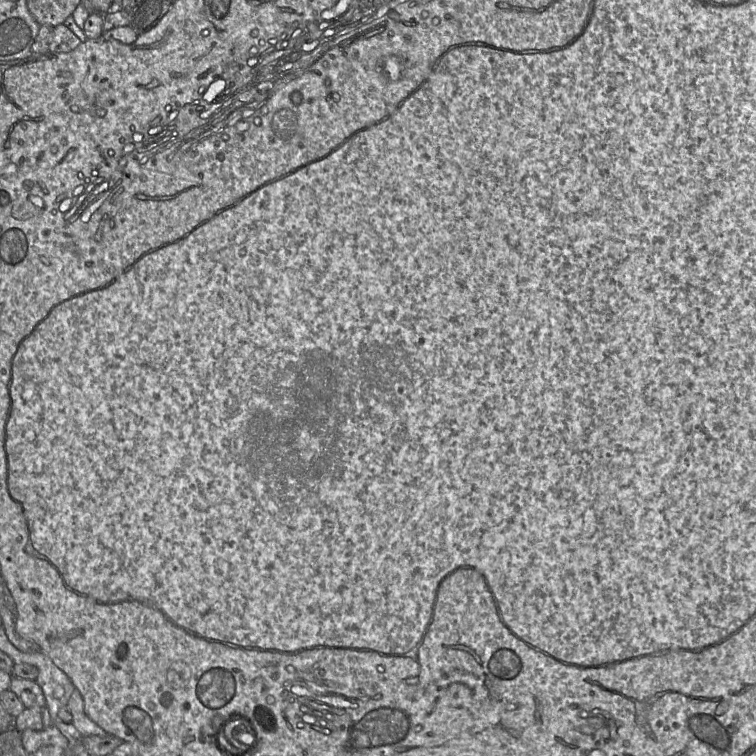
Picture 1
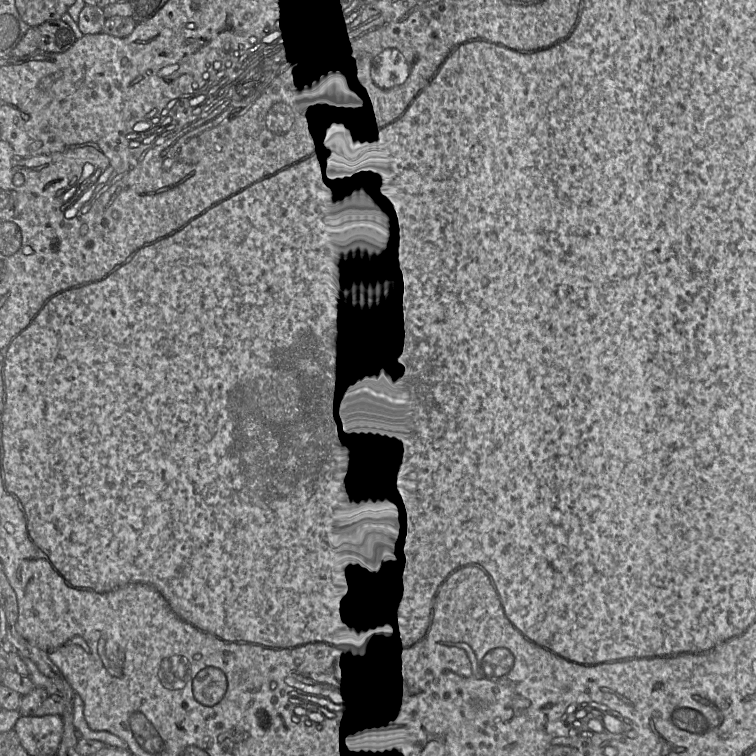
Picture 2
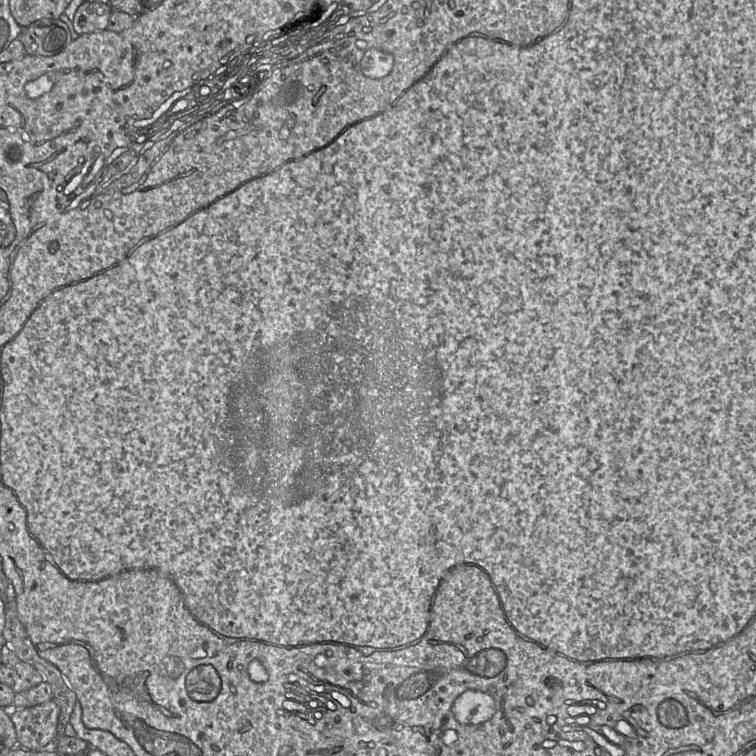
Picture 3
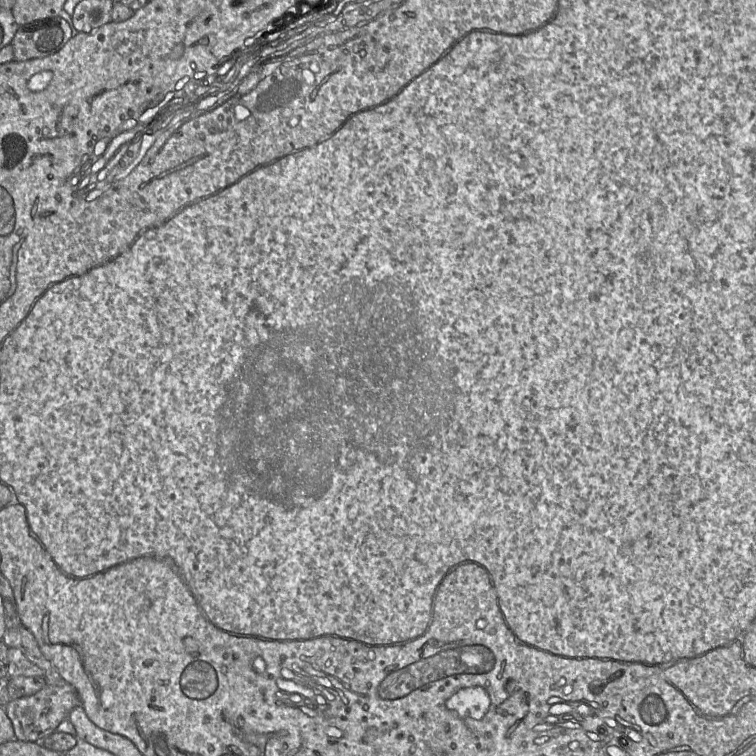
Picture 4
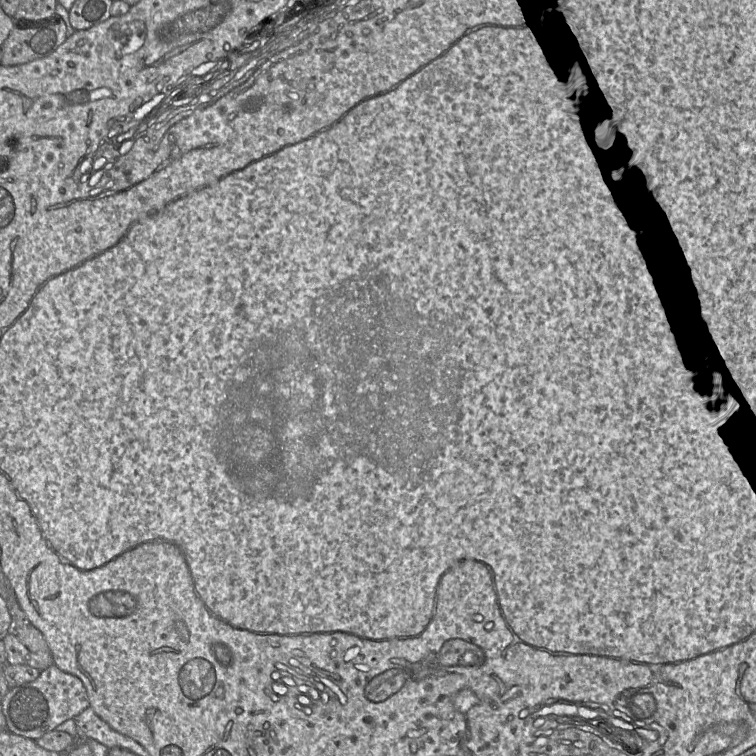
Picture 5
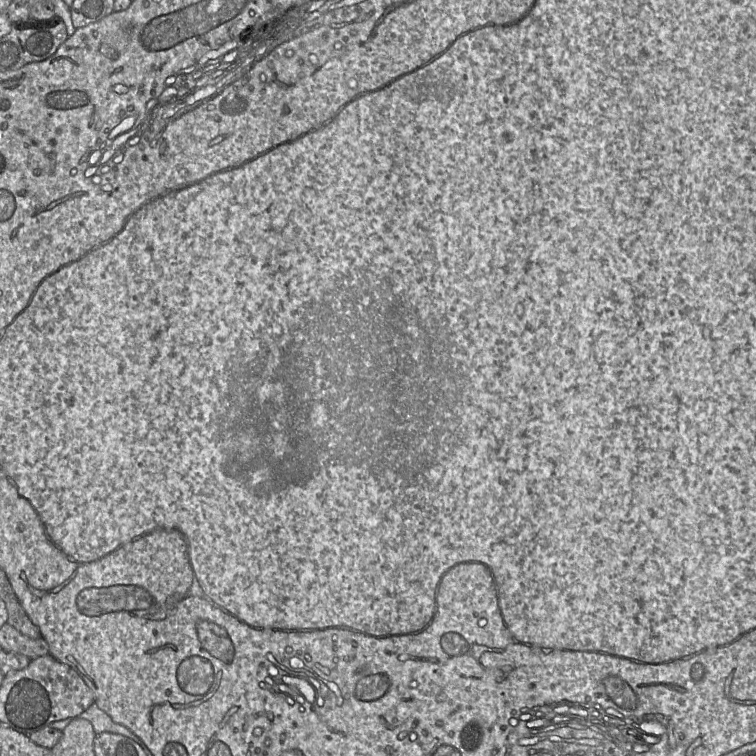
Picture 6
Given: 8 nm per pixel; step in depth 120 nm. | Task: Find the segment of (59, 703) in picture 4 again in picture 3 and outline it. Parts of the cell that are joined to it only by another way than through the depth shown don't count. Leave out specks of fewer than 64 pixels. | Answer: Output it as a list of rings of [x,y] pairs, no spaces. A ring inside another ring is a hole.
[[[54,700],[43,704],[16,709],[10,714],[15,727],[18,747],[40,751],[51,747],[58,739],[59,706]]]

